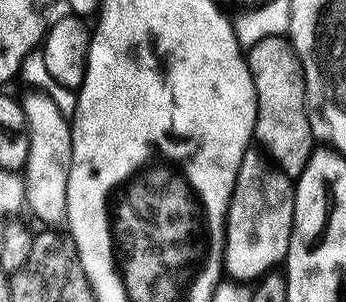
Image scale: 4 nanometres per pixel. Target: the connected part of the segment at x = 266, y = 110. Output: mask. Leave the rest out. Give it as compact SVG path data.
M285 34L264 36L248 48L245 56L252 81L256 85L254 139L257 146L282 168L285 175L297 177L308 165L310 154L316 150L314 135L310 132L311 112L306 101L302 61L294 44Z

